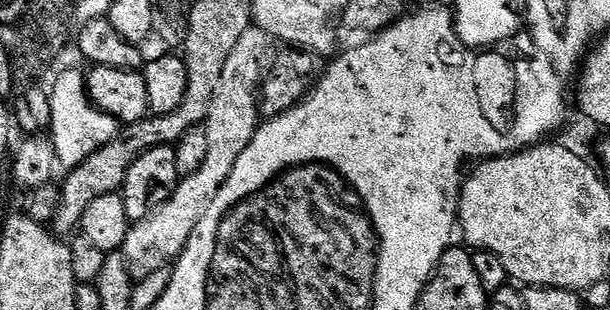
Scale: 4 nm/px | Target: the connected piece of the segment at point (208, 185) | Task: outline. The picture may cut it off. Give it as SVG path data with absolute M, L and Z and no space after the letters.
M256 27L239 35L239 43L235 43L235 47L231 47L231 55L227 55L227 67L223 67L219 91L215 91L209 117L204 123L207 139L211 142L207 150L207 163L203 163L199 171L181 177L166 201L153 206L153 210L142 221L130 224L123 252L135 279L152 275L160 269L168 269L176 262L187 247L195 227L199 227L199 219L203 219L205 208L215 199L215 195L219 195L221 184L231 175L239 155L247 151L251 139L257 134L259 90L267 72L269 44L269 34Z

